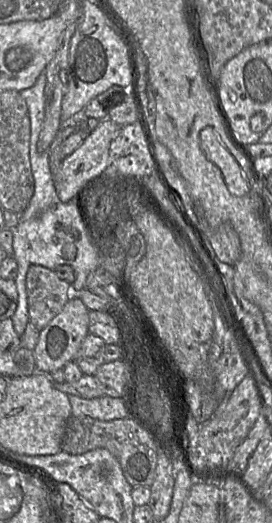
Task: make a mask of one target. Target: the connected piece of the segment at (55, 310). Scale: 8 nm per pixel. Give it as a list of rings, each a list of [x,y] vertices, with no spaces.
[[[41,265],[30,266],[26,289],[29,321],[39,331],[61,312],[72,296],[72,285]]]

